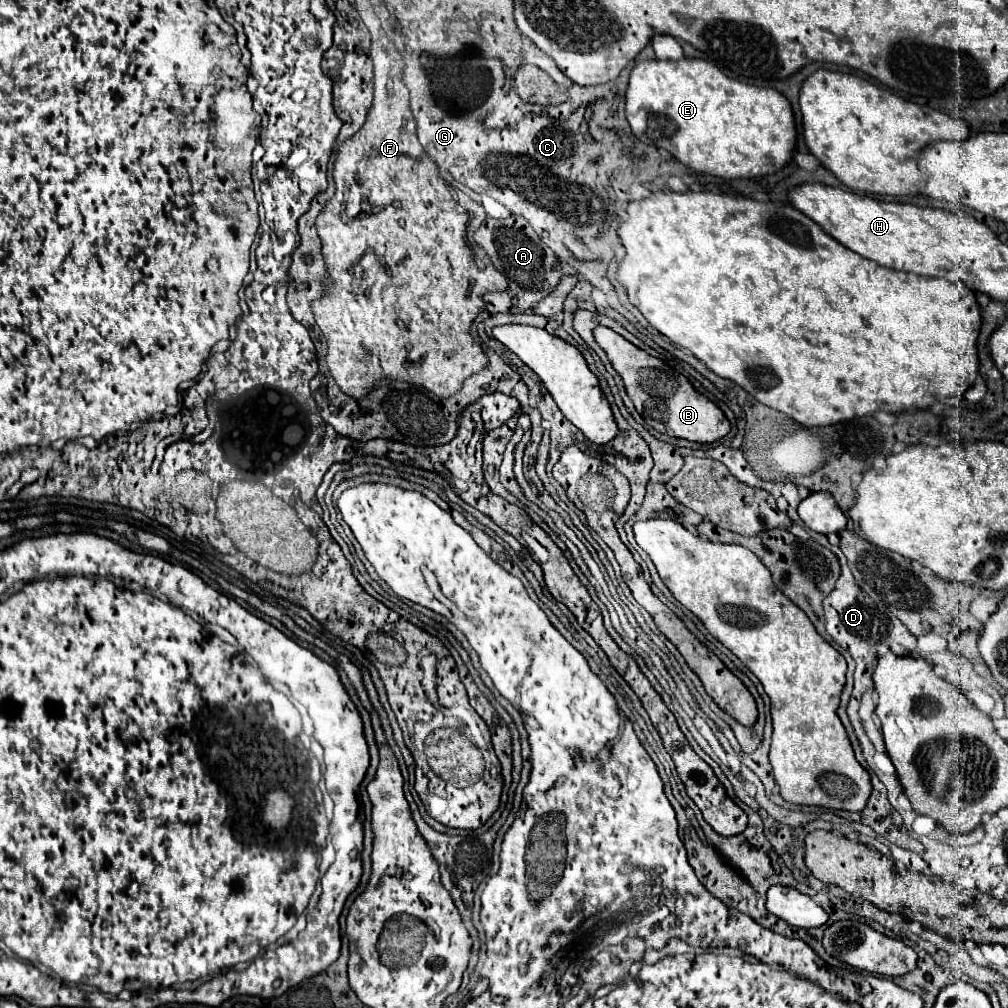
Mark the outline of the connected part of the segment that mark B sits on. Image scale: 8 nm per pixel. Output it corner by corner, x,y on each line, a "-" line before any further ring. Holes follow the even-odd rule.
597,326
593,334
597,344
605,350
607,358
611,360
613,368
621,374
625,382
625,390
633,400
637,412
645,418
645,422
653,430
667,436
683,438
689,442
699,442
699,444
713,444
731,430
731,424
723,414
723,410
715,406
709,398
699,394
683,374
677,374
675,370
671,370
671,376
669,376
667,364
649,356
645,350
637,348
635,344
631,344
629,340
625,340
623,336
619,336
617,332
605,326
-
669,378
671,378
671,386
667,386

